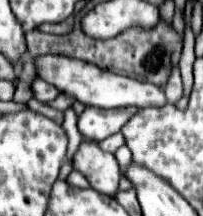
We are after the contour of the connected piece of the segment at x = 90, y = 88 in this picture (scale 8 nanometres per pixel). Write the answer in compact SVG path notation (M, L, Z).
M45 54L35 60L37 68L37 78L49 82L55 86L61 94L71 96L75 102L81 102L85 106L95 106L95 108L125 108L125 106L165 106L165 92L159 86L137 82L133 78L125 78L119 74L111 74L107 70L101 70L85 60L69 58L63 54Z

